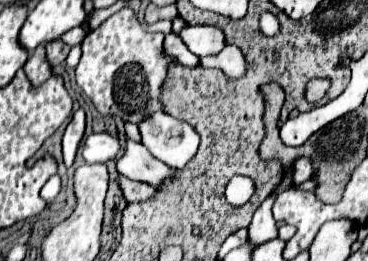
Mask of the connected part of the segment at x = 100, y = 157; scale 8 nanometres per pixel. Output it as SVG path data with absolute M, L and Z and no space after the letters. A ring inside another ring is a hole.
M93 133L85 139L83 157L87 163L107 163L109 159L115 159L121 151L121 143L117 137L109 133Z

